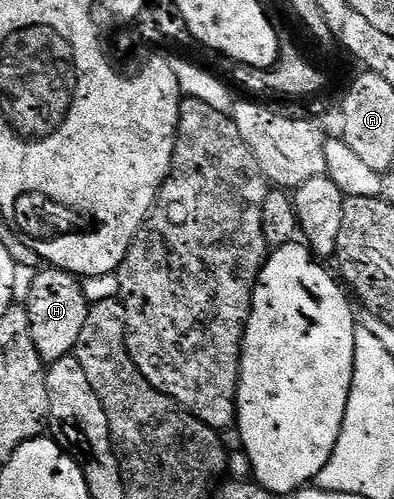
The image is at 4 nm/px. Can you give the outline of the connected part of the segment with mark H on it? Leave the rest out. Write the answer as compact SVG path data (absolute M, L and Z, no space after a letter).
M51 266L43 270L37 271L26 307L34 346L45 365L50 365L75 353L78 334L82 334L82 326L86 326L90 303L83 294L81 281L71 272Z

